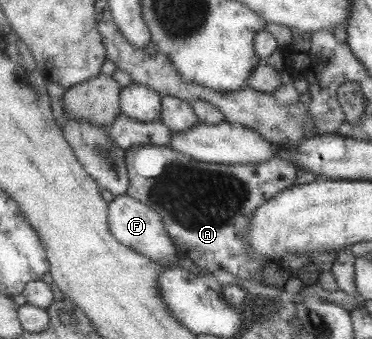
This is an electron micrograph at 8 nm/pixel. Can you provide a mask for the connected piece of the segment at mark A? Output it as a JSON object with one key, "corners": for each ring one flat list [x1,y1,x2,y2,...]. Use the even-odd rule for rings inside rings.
{"corners":[[136,144,129,147,124,152,124,163,128,172,125,195,146,204,160,215,177,256,189,258,200,269,208,270,208,273,224,270,233,277,246,281,257,281,257,272,273,263,271,259,259,257,249,249,246,228,257,206,271,199,277,192,295,184,297,168,292,163,277,157,268,158,262,163,249,164,199,162,171,150,168,146,153,144]]}

